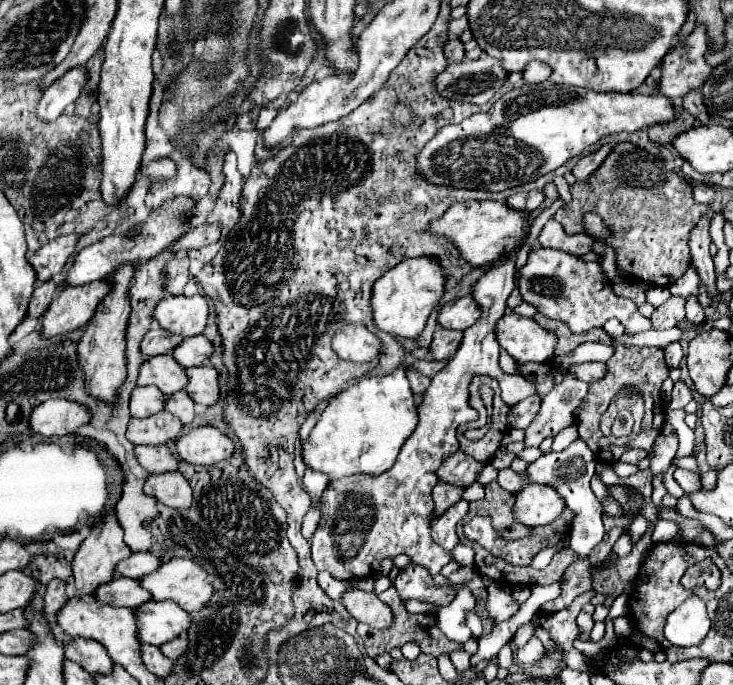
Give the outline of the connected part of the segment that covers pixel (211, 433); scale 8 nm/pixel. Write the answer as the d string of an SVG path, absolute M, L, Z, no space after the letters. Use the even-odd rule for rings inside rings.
M198 426L176 440L178 458L188 464L210 466L234 454L234 444L228 436L212 426Z

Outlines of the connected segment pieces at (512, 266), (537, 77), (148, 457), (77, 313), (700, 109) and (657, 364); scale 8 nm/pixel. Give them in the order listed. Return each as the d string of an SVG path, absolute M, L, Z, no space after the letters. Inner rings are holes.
M502 256L474 284L472 296L474 296L474 300L480 308L480 318L476 320L476 324L472 324L472 328L464 330L464 338L460 342L460 348L450 358L450 362L432 378L432 384L422 394L422 400L418 404L416 430L404 442L396 464L390 470L386 470L382 476L376 476L376 478L348 476L348 478L340 478L340 480L330 482L328 488L324 490L324 494L322 494L322 520L320 520L320 524L318 524L318 528L312 536L312 542L310 542L310 554L312 554L312 560L314 560L318 570L328 570L338 580L360 578L360 576L366 578L366 576L372 576L372 574L378 572L380 560L394 558L398 554L408 554L414 564L424 566L426 570L430 570L430 574L438 574L442 570L442 566L452 560L450 554L444 548L440 548L438 544L432 544L432 538L430 538L430 520L432 520L432 508L434 508L432 486L438 482L434 472L440 468L442 460L446 456L458 452L458 438L456 438L458 424L464 424L468 420L478 418L478 414L468 406L468 384L470 384L472 376L474 374L490 374L492 378L497 379L501 385L501 395L505 397L502 400L510 408L516 406L522 398L528 398L528 396L536 394L536 384L534 382L530 382L524 376L504 374L498 366L500 346L496 342L494 326L504 316L506 300L508 300L510 292L514 290L514 272L516 272L516 256ZM342 522L344 522L344 526L348 524L348 528L344 532L338 532L336 526L340 526Z
M532 60L524 66L522 80L524 82L544 82L544 80L550 78L550 74L552 74L552 70L550 70L548 64L544 64L540 60Z
M162 444L160 446L136 446L134 454L136 454L140 466L150 474L168 472L168 470L178 468L176 456L172 456L168 446L162 446Z
M104 280L56 292L54 300L44 312L42 336L54 338L82 328L94 316L96 306L106 292L108 284Z
M690 90L690 92L682 98L682 104L684 104L684 108L686 108L696 120L700 120L702 124L708 124L708 112L706 112L706 108L704 108L702 92L700 92L700 90Z
M614 346L614 354L612 358L606 362L606 374L604 378L588 384L588 396L584 398L582 406L576 410L576 428L578 428L578 434L580 438L588 444L588 448L602 460L606 462L616 462L620 458L620 454L626 450L626 448L640 448L640 434L636 440L632 440L628 446L614 446L610 444L609 440L602 436L600 432L600 416L606 412L606 408L610 406L612 398L622 392L622 386L634 386L644 398L645 402L645 417L643 419L643 444L642 448L650 450L652 446L652 440L654 436L660 434L662 430L662 424L664 424L664 404L662 404L662 398L660 398L660 386L662 382L669 377L669 368L664 362L664 350L662 348L652 348L652 346Z

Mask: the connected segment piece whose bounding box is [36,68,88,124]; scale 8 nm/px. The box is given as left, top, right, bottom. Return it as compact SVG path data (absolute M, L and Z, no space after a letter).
M72 68L68 70L60 80L56 80L40 98L38 106L36 106L36 118L42 122L50 122L56 120L58 116L62 116L68 106L72 106L76 102L76 98L80 96L80 90L86 82L86 72L80 68Z

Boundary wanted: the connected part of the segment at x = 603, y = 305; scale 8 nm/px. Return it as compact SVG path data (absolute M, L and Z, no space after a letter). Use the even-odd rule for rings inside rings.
M550 248L532 250L528 254L528 262L518 270L518 290L524 302L532 304L540 314L564 322L574 334L582 334L590 328L602 328L610 318L620 320L628 336L652 328L650 320L638 312L632 300L620 298L612 292L598 262L584 262L568 252Z

